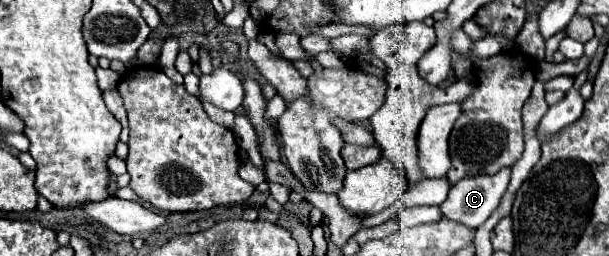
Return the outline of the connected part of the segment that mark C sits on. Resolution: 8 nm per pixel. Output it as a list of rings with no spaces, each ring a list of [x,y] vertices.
[[[501,169],[495,175],[465,177],[451,185],[447,199],[441,203],[441,213],[447,219],[461,221],[467,227],[477,229],[497,209],[507,185],[511,169]]]

